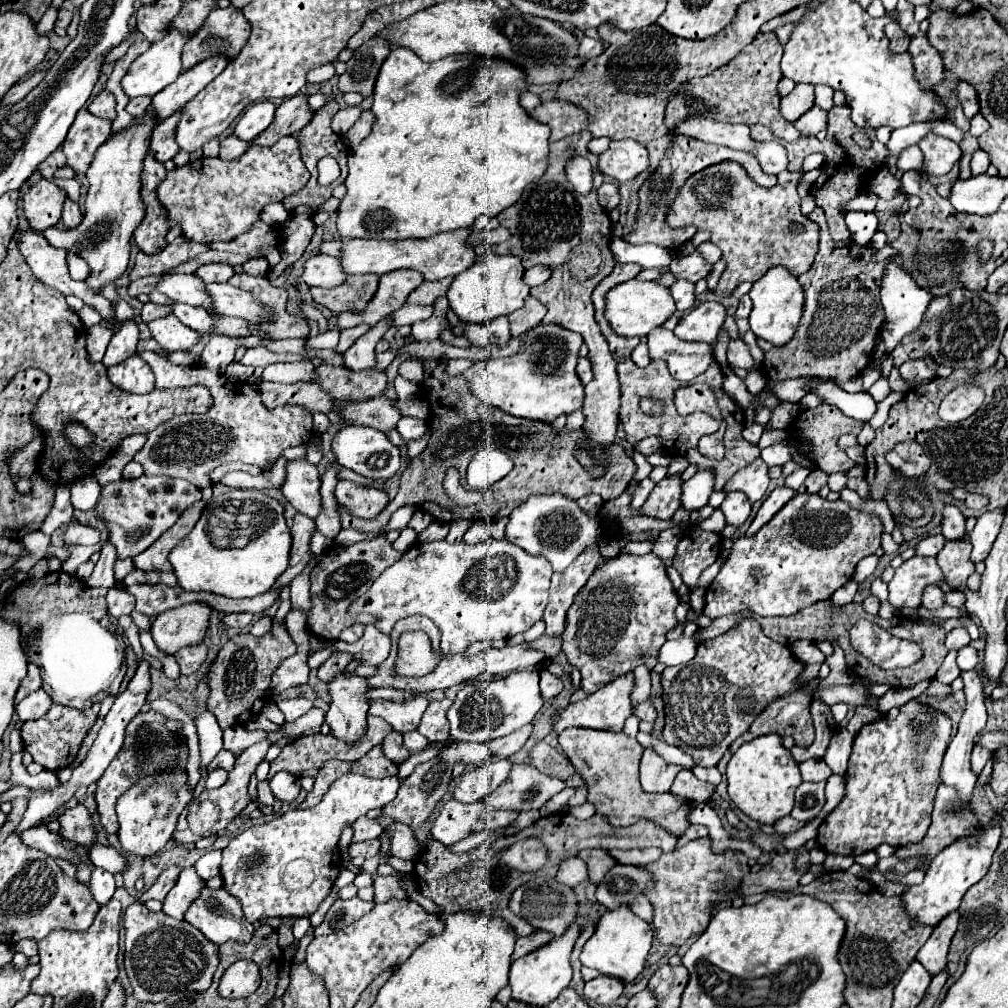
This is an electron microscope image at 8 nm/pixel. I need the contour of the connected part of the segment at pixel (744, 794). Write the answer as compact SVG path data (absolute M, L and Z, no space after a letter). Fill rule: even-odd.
M765 734L751 742L745 742L727 764L729 798L753 820L773 824L775 820L787 816L793 808L793 794L801 784L799 764L793 760L791 752L783 746L779 734Z

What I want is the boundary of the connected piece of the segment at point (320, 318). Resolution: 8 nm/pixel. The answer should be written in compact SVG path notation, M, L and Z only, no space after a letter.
M301 303L301 309L306 318L315 318L321 325L319 325L320 333L323 333L327 330L328 322L325 317L312 305L308 305L306 303Z

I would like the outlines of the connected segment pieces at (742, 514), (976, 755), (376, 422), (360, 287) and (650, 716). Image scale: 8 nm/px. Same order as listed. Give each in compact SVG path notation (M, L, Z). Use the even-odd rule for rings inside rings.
M729 492L721 504L721 510L727 518L727 524L741 526L751 514L751 502L743 492Z
M975 746L973 748L973 756L971 756L971 768L973 768L973 772L979 774L989 758L991 758L991 750L981 750L981 746Z
M379 396L379 398L371 398L365 402L357 402L357 404L349 404L349 406L341 406L339 412L343 414L345 420L349 420L351 424L363 424L363 426L371 426L377 428L381 432L389 432L395 428L395 424L401 418L399 408L395 406L397 400Z
M363 274L363 276L351 276L345 284L335 288L311 288L311 296L317 304L333 310L333 312L345 312L345 310L361 310L367 306L367 302L373 298L379 284L377 274Z
M651 702L639 704L639 706L635 708L635 714L637 714L639 720L645 720L645 722L655 722L655 720L657 720L657 712L655 712L655 708L653 708Z

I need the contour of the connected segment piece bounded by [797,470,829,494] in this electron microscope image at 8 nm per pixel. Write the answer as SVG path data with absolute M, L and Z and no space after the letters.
M813 470L797 492L809 492L809 494L819 492L827 484L827 478L829 478L829 474L825 474L823 470Z

